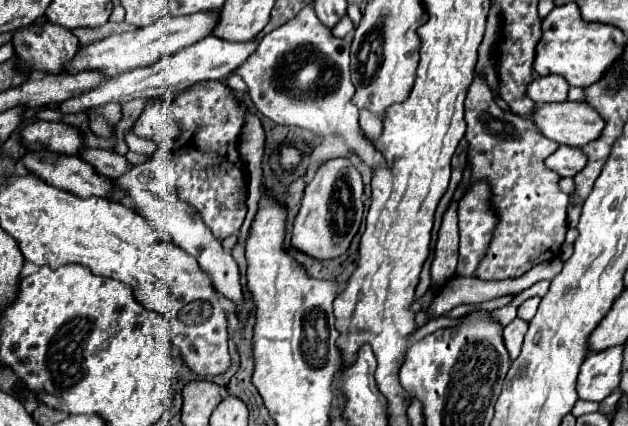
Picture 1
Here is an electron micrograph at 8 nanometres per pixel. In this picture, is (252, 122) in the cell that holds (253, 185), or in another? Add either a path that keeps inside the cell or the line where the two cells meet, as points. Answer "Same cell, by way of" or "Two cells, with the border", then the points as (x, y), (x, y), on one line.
Same cell, by way of (252, 154)

